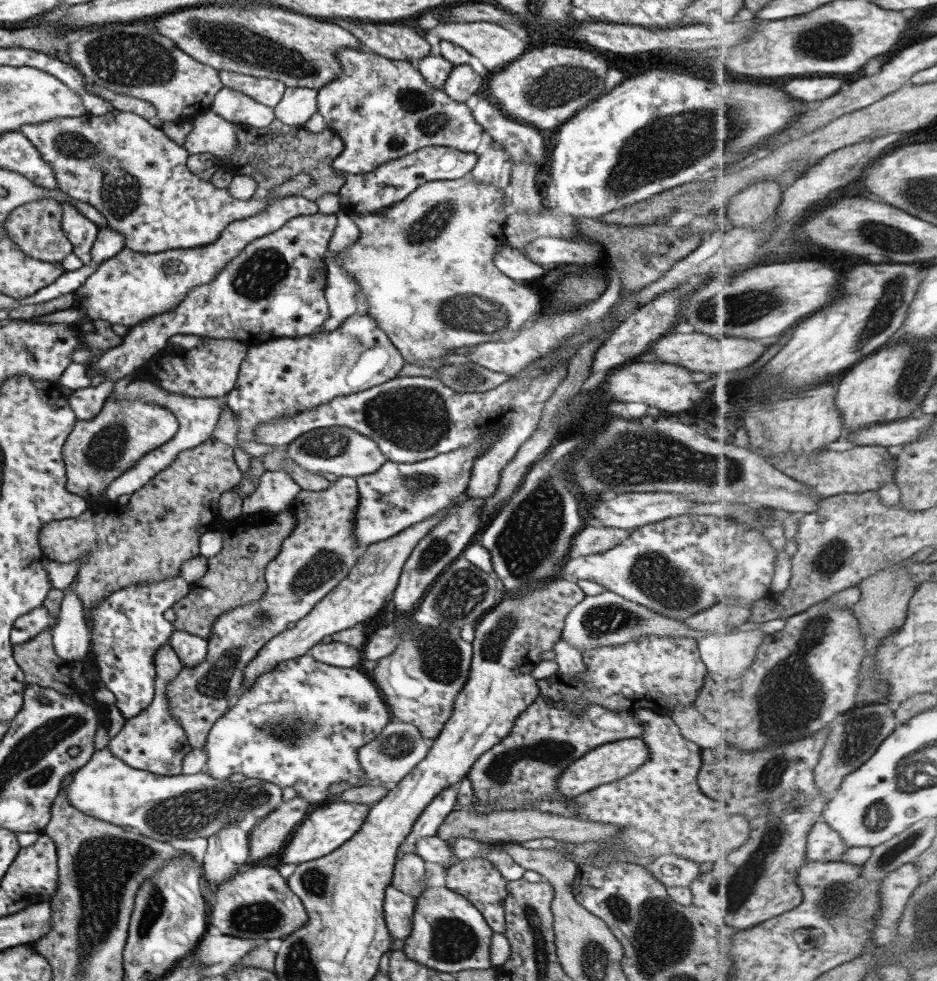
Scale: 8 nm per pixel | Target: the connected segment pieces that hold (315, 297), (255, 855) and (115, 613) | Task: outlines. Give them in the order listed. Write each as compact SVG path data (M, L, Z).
M316 213L295 216L276 232L253 240L242 253L234 257L209 284L195 286L175 310L157 314L140 324L130 327L130 332L123 337L122 344L107 350L96 366L104 374L104 381L98 386L79 388L69 394L69 405L80 420L90 420L101 411L107 396L113 391L115 382L140 369L158 351L168 345L168 339L174 334L196 334L205 338L234 338L248 347L253 347L272 339L293 339L311 335L330 318L330 309L325 288L327 285L327 266L325 256L329 253L329 244L337 225L337 216Z
M297 796L290 801L282 801L276 810L259 820L249 833L248 865L281 852L309 814L308 805Z
M182 577L132 585L101 600L91 608L86 618L91 634L90 653L101 676L101 685L113 692L115 705L128 720L142 712L153 700L155 693L155 654L173 633L173 623L164 618L164 611L188 595L191 585Z

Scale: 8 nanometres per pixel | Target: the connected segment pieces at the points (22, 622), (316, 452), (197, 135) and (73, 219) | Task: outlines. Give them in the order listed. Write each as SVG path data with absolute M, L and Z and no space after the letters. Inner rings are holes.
M38 608L26 613L16 620L11 630L12 646L32 640L41 632L50 631L55 627L59 616L52 616L46 609Z
M333 426L317 428L305 432L286 446L286 456L300 468L310 471L314 476L325 472L337 477L354 479L378 471L386 462L386 456L378 449L378 444L353 428Z
M210 110L196 116L192 123L192 132L188 134L183 144L190 155L202 152L217 157L235 154L235 148L239 146L236 136L238 124L223 120Z
M72 197L64 199L62 206L62 230L73 244L73 254L83 262L83 266L87 265L92 260L93 242L100 228L77 211Z

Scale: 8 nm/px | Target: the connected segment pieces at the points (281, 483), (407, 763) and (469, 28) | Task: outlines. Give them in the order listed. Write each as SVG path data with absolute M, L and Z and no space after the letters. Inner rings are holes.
M265 469L254 493L243 500L243 515L286 511L300 492L300 485L294 482L286 470Z
M391 720L380 735L358 749L358 760L365 772L364 777L375 781L375 784L388 787L396 785L426 758L433 741L434 739L424 738L412 724Z
M444 22L432 28L429 33L438 36L440 40L446 40L450 44L456 44L456 46L464 48L466 52L479 58L480 62L490 72L506 67L526 53L528 43L526 40L520 40L518 36L514 36L512 32L501 25L491 22Z

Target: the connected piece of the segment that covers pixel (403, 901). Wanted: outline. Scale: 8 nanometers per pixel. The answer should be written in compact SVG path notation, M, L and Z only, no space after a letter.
M393 884L385 890L383 911L392 942L404 941L409 936L413 925L415 900L411 894L398 890Z

